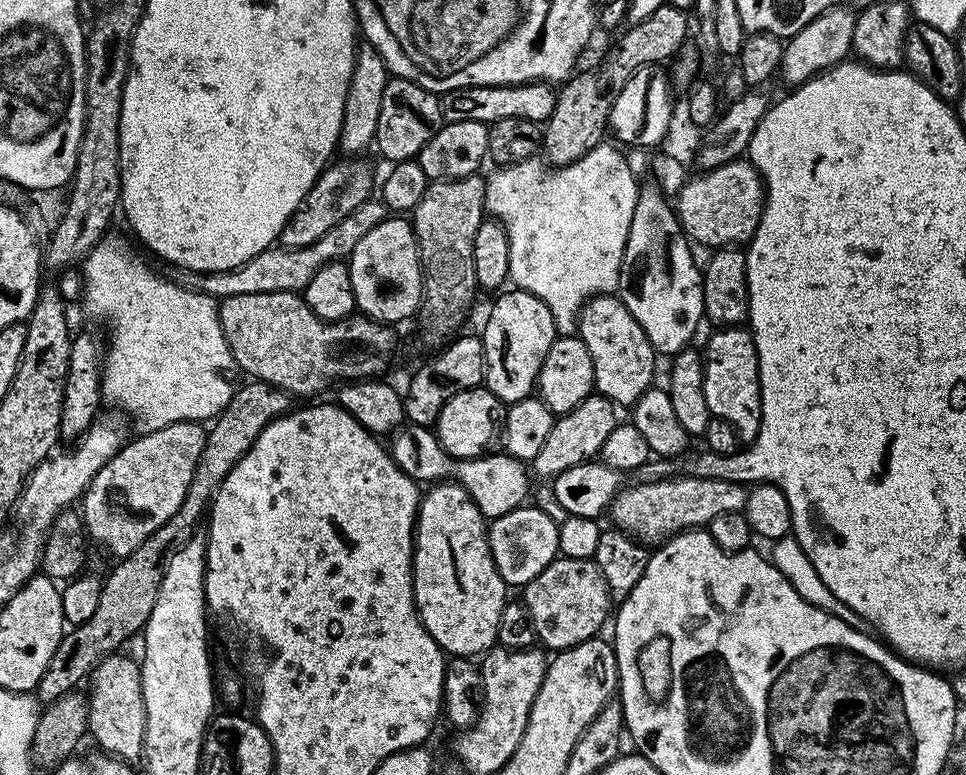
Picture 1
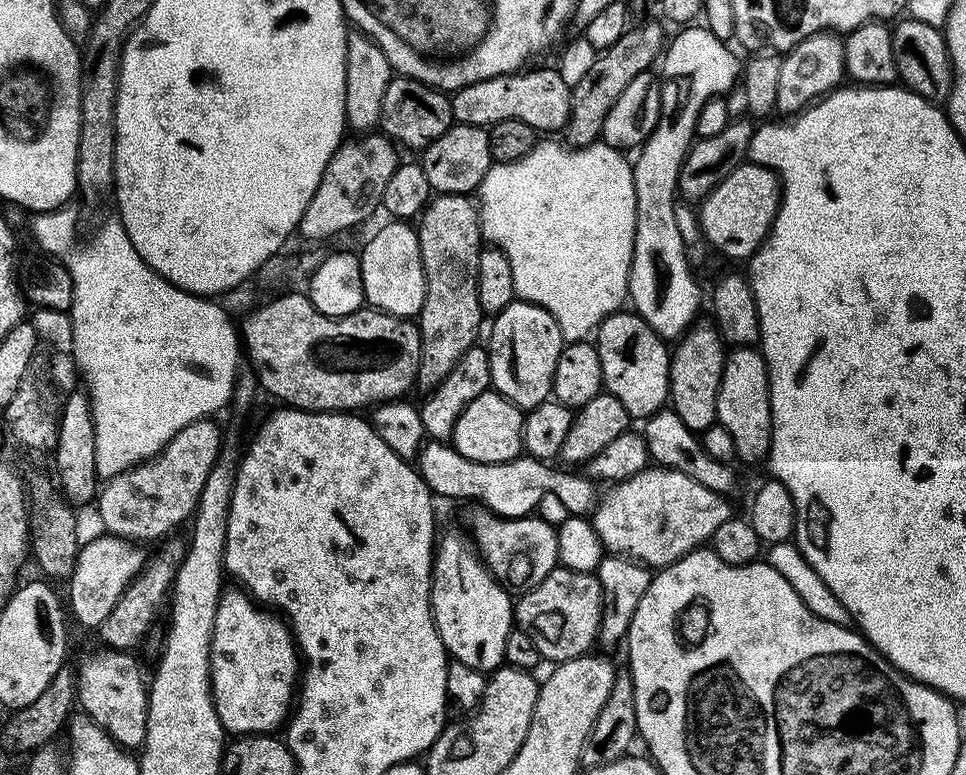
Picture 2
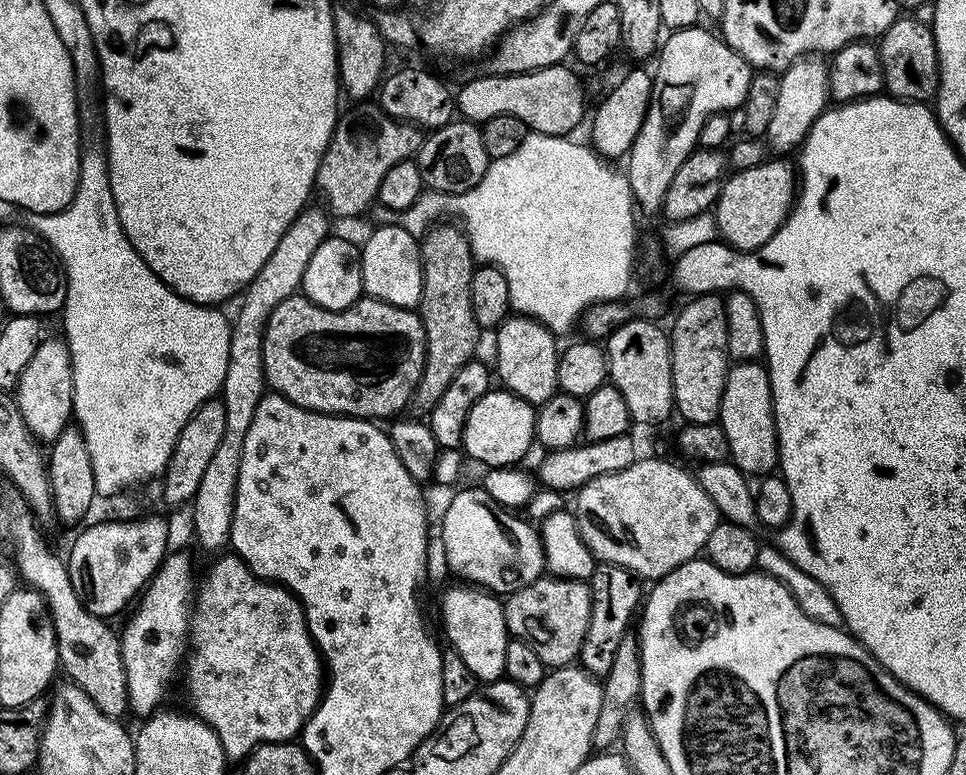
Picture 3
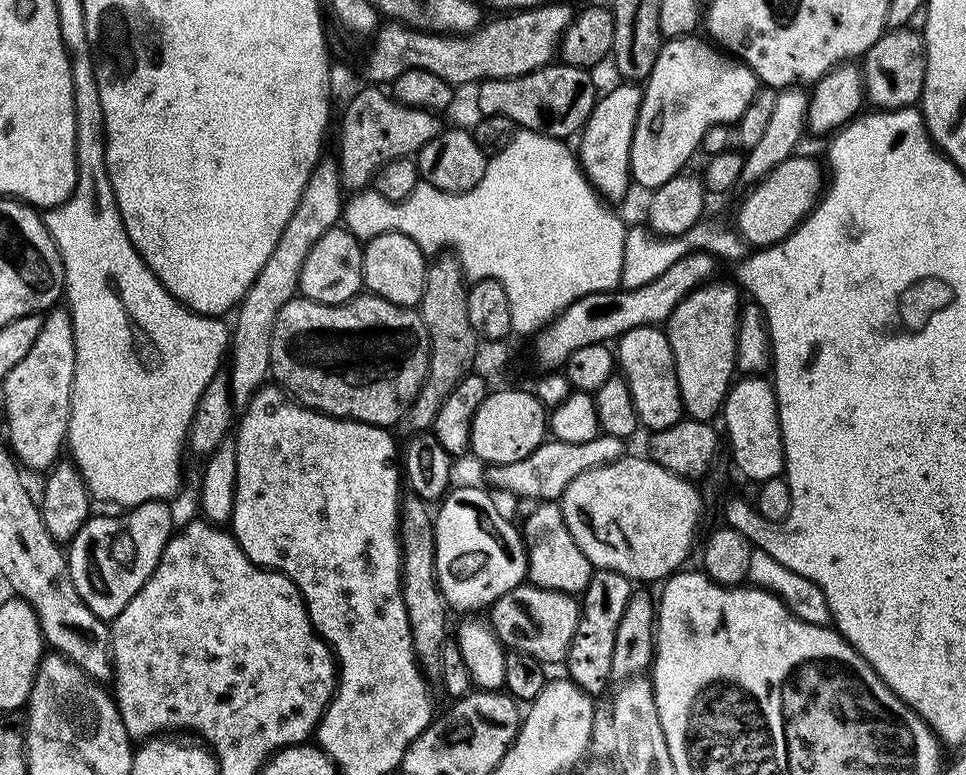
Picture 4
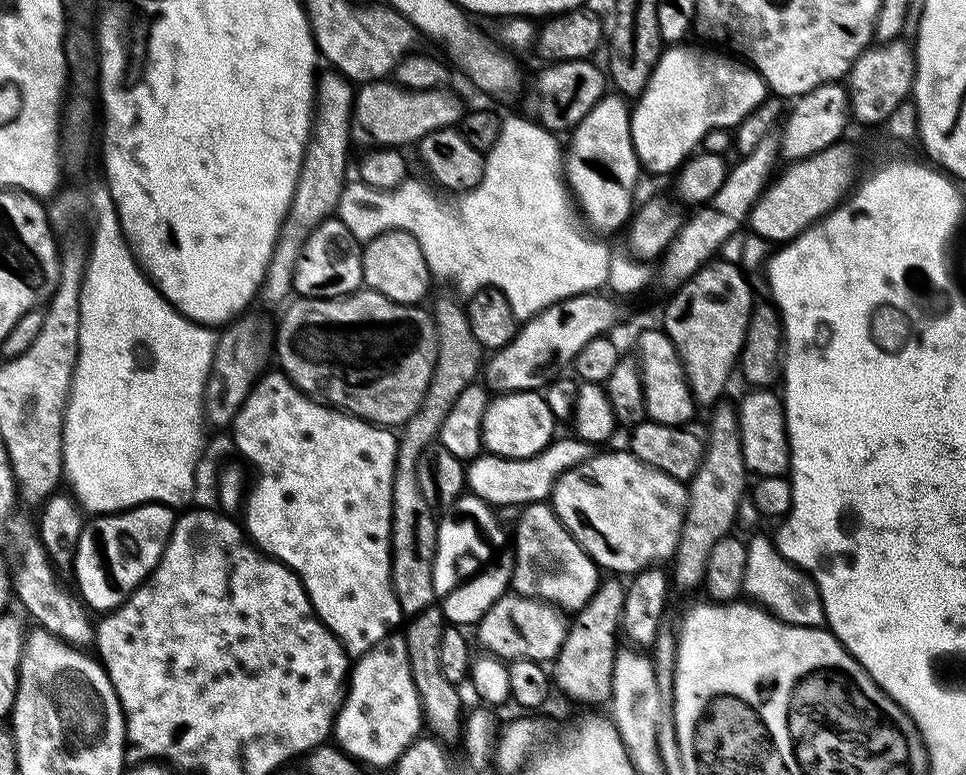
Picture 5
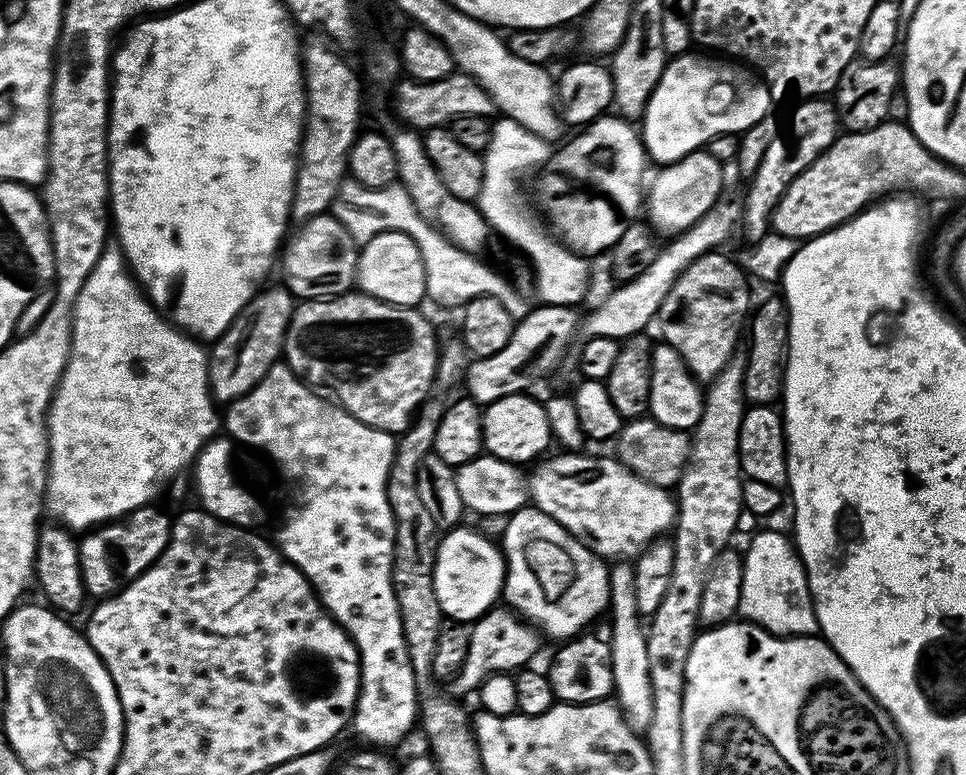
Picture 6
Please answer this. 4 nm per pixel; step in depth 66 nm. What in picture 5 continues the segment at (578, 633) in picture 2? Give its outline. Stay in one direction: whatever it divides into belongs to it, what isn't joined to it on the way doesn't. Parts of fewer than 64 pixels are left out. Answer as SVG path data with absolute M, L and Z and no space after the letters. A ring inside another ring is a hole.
M512 590L499 596L486 610L486 614L475 625L474 631L485 648L485 653L505 662L510 660L555 661L560 652L562 642L566 638L570 624L565 613L554 604L538 600L535 596L521 596ZM565 619L565 620L564 620Z

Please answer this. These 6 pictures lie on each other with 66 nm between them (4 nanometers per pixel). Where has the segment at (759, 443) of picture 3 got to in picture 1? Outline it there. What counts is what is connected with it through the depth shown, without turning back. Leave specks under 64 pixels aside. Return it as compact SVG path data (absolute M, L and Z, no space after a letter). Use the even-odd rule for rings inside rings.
M721 327L708 340L704 360L706 402L713 417L730 422L741 441L752 442L760 433L760 363L756 337L747 327Z

